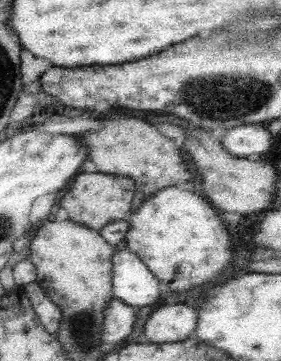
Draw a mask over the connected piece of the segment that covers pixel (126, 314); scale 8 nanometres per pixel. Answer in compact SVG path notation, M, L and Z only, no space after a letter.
M111 298L111 301L107 303L102 317L104 317L104 331L101 331L102 343L124 341L132 333L132 327L136 321L134 311L128 305L124 305L124 302L115 298Z

